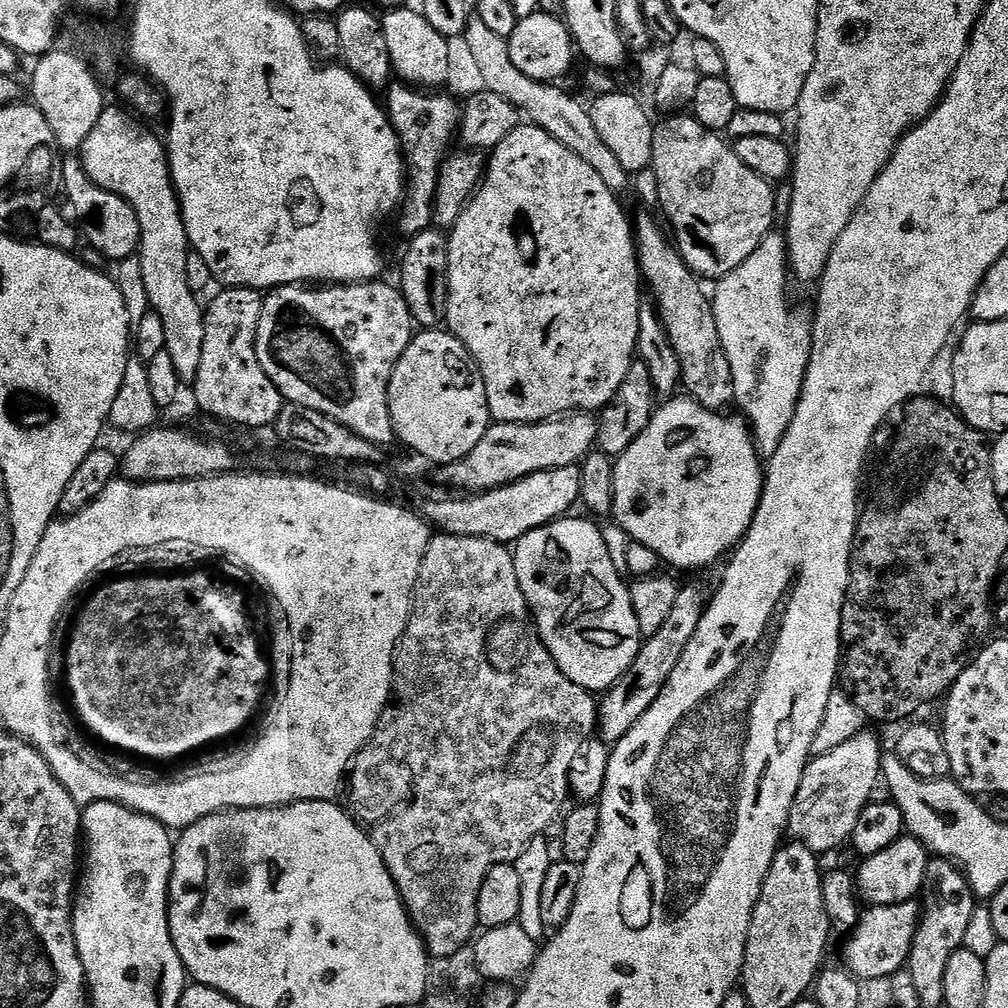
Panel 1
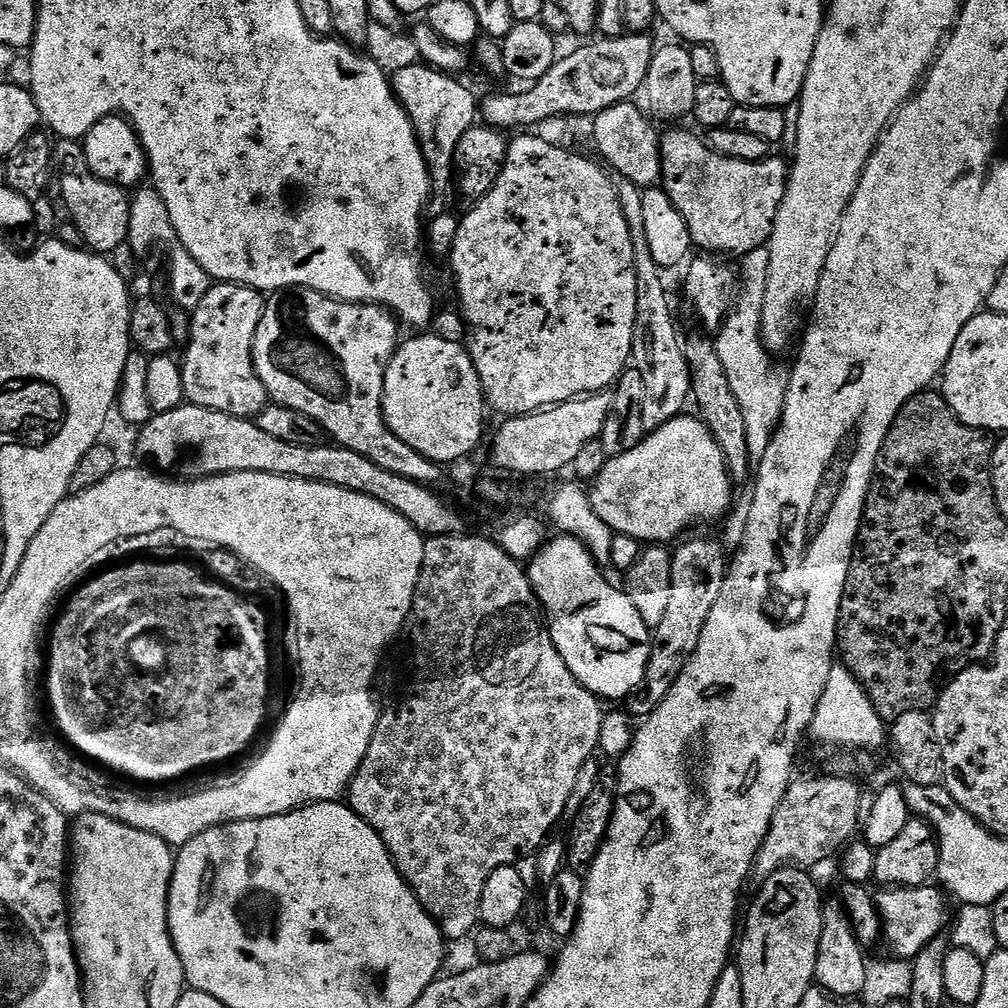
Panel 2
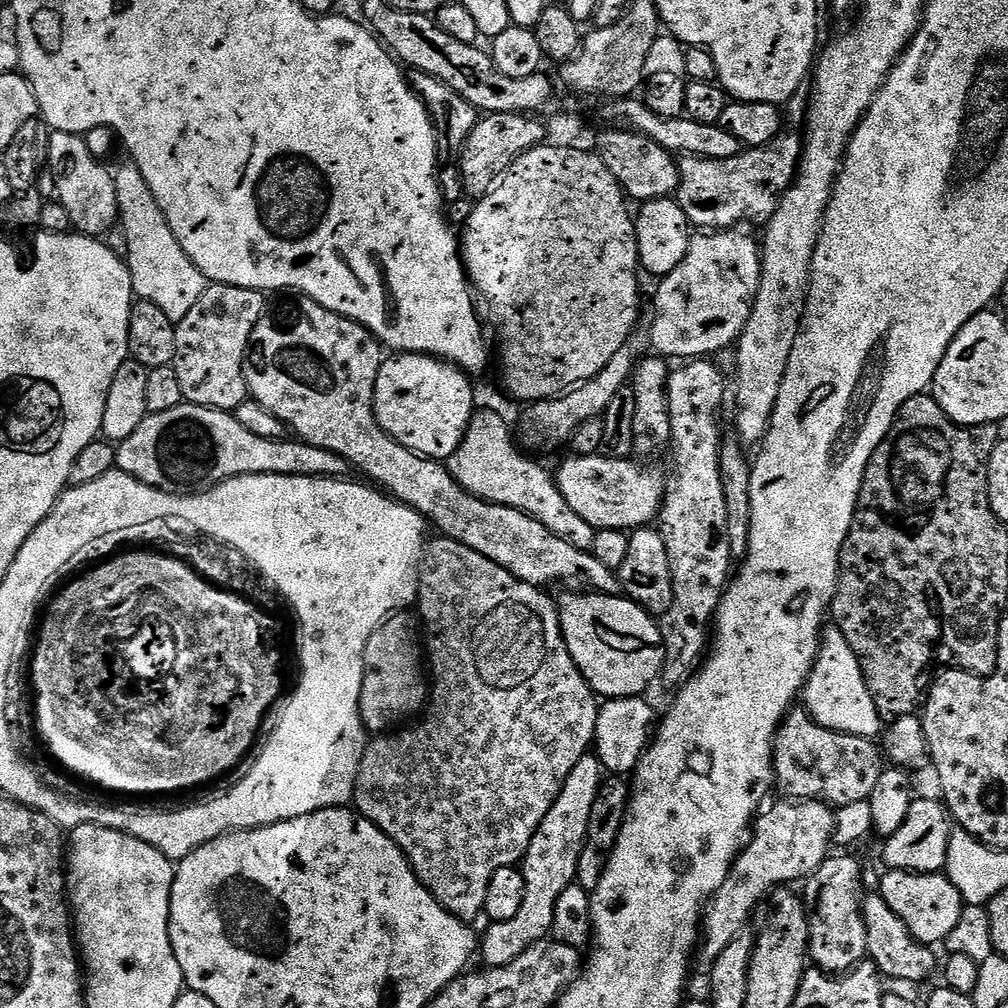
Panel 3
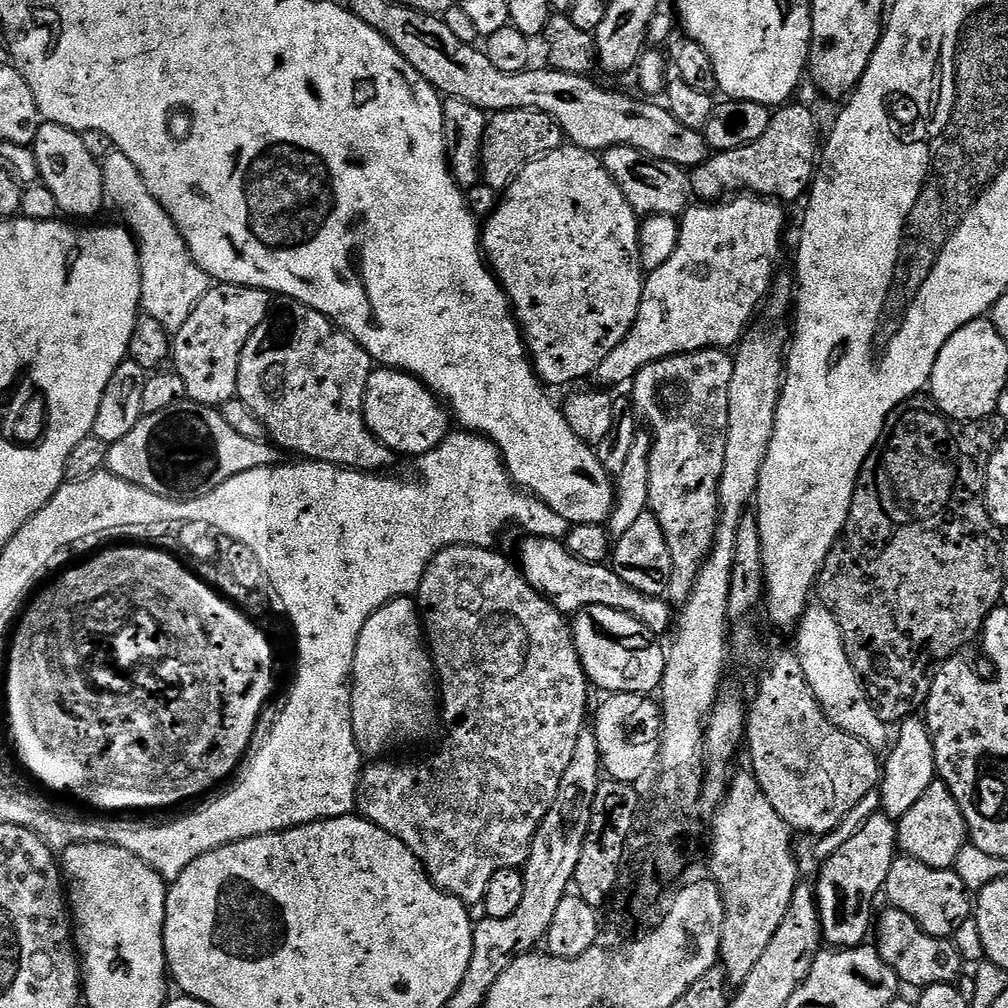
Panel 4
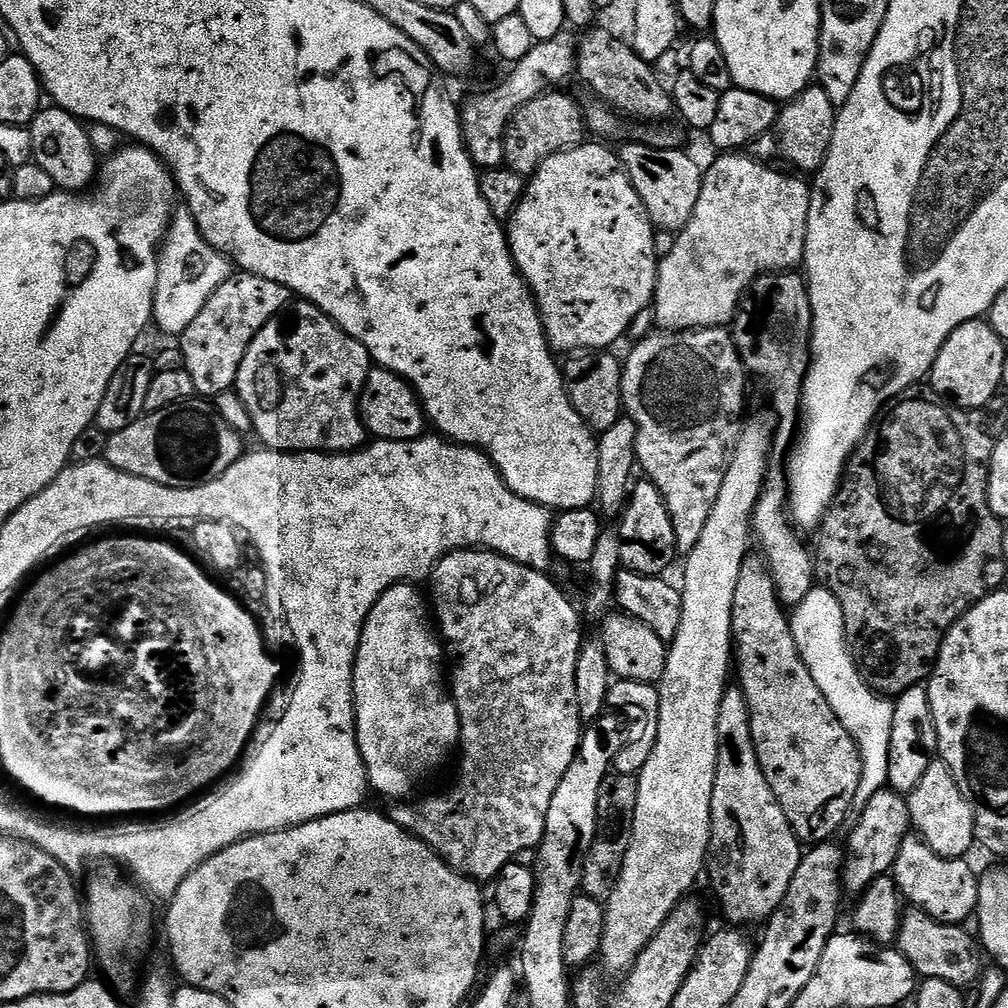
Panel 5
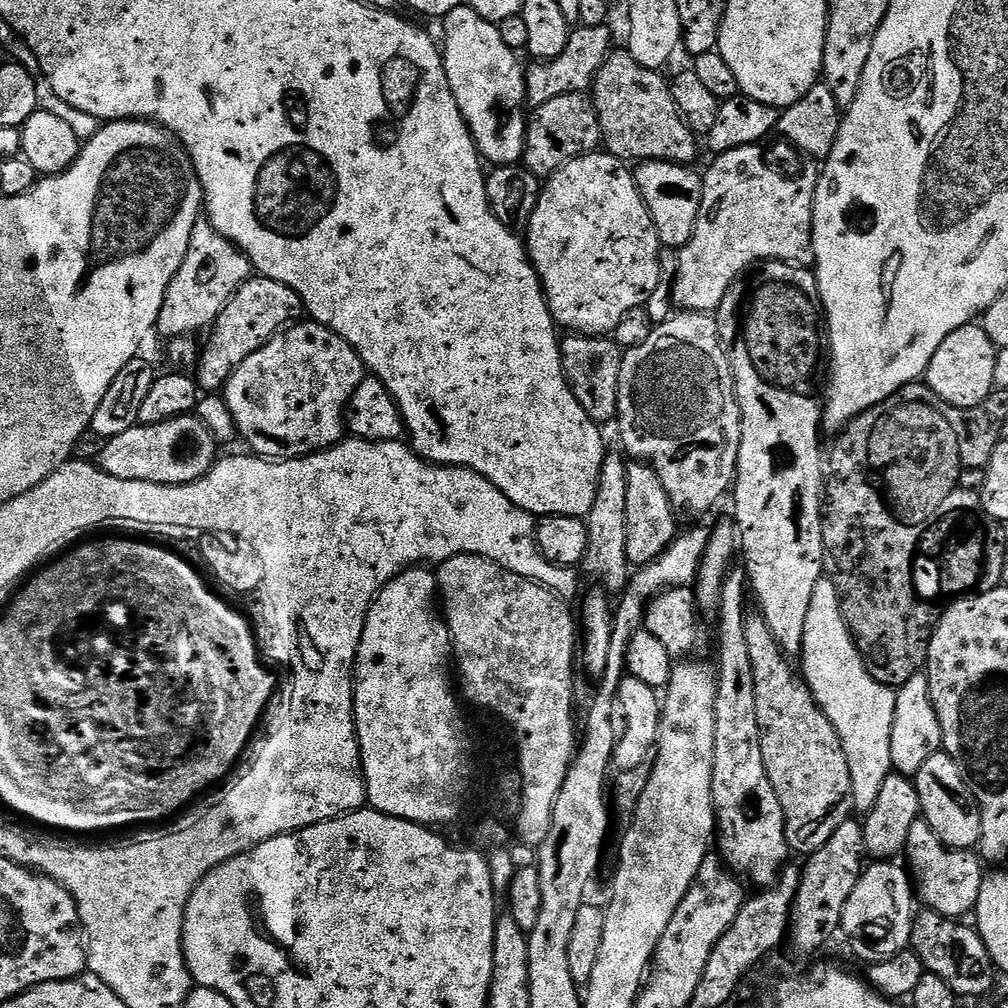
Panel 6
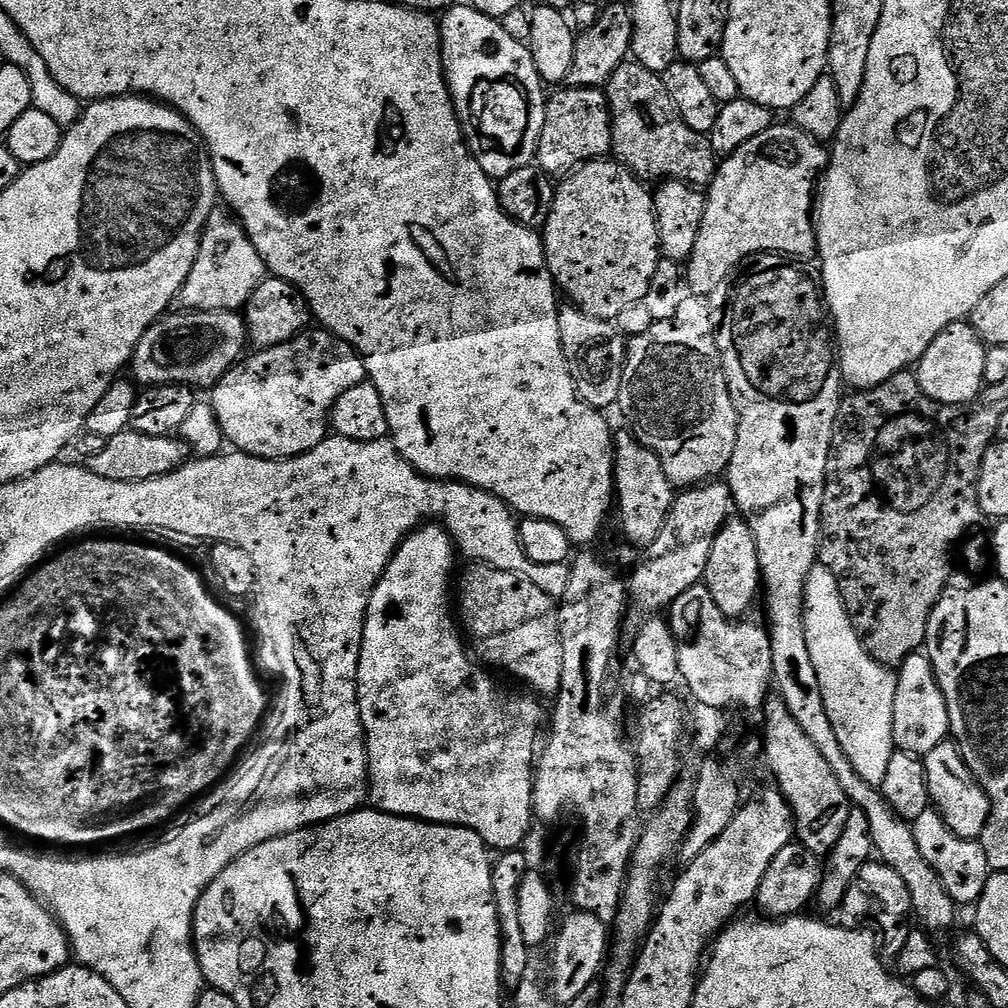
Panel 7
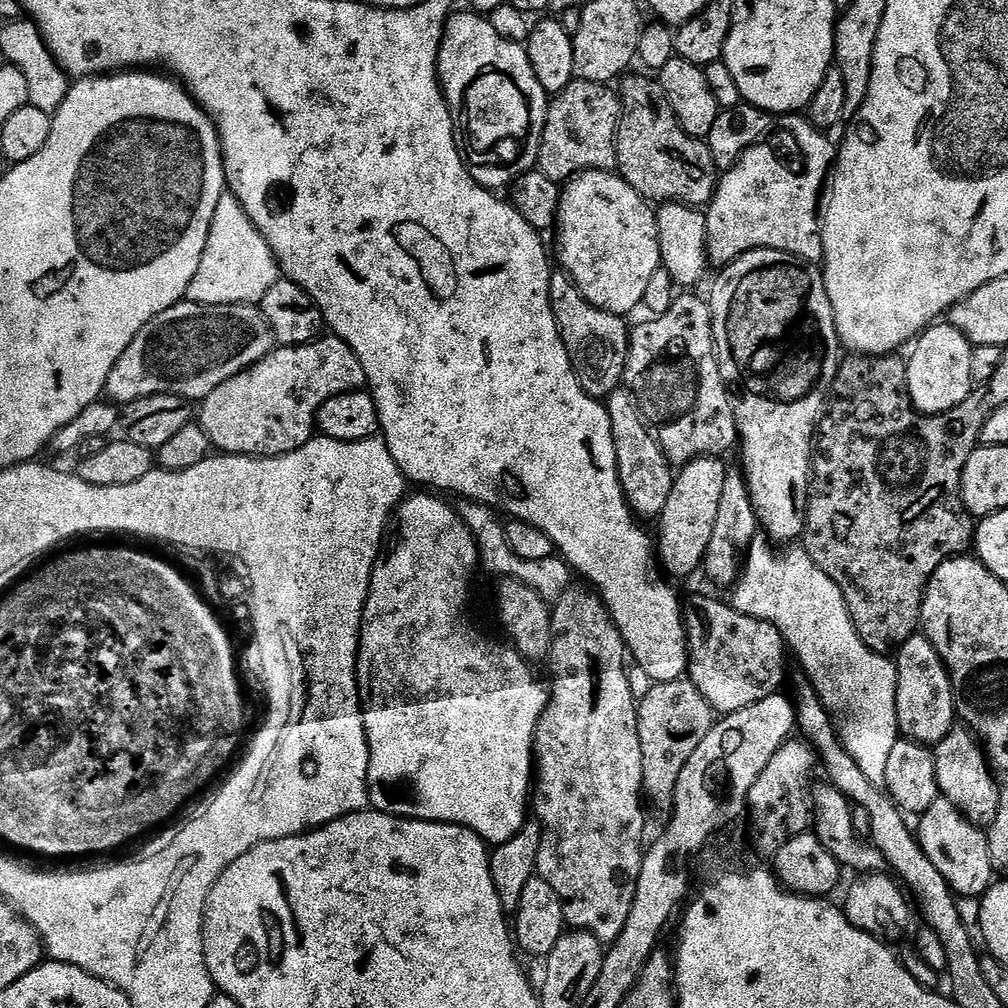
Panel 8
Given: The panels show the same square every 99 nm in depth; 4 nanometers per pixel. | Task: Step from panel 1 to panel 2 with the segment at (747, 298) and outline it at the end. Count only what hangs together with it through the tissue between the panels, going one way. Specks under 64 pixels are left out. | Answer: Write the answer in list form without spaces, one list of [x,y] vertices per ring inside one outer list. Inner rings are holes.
[[[767,247],[755,248],[743,257],[741,264],[744,265],[738,268],[738,291],[728,315],[715,333],[714,347],[718,362],[722,362],[726,382],[734,392],[738,410],[742,410],[742,419],[746,422],[748,457],[758,462],[762,454],[766,454],[766,446],[770,446],[772,435],[780,425],[788,389],[788,372],[772,361],[775,359],[760,338],[760,296],[765,290],[766,270],[769,266]]]

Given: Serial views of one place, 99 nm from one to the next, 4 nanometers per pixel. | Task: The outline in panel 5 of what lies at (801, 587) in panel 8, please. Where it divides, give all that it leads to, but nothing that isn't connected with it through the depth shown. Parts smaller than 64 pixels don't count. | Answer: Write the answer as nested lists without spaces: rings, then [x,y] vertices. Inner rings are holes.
[[[812,587],[804,601],[791,609],[790,623],[802,662],[806,662],[806,670],[810,670],[814,682],[818,682],[818,690],[822,690],[826,702],[830,702],[834,714],[842,721],[847,721],[848,716],[856,716],[850,720],[851,731],[856,734],[866,731],[868,716],[864,712],[875,710],[878,696],[864,679],[848,646],[842,606],[836,595],[829,588]]]

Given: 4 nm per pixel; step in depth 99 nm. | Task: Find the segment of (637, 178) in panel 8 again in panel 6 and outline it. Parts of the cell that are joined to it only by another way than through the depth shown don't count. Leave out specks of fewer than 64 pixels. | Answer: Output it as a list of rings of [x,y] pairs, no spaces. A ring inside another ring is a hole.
[[[613,50],[602,62],[590,99],[598,114],[603,147],[619,160],[668,160],[685,166],[693,163],[697,137],[678,114],[669,81],[662,76],[659,71],[640,66],[627,50]]]

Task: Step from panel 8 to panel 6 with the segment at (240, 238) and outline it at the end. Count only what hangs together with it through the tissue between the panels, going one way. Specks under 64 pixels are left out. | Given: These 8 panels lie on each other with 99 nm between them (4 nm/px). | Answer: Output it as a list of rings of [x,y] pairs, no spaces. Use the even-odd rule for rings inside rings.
[[[202,218],[196,223],[190,238],[190,250],[166,290],[156,332],[164,335],[164,338],[171,338],[190,336],[202,328],[211,329],[218,314],[222,314],[232,295],[249,280],[253,272],[252,261],[244,255],[243,250],[223,236],[211,220]]]

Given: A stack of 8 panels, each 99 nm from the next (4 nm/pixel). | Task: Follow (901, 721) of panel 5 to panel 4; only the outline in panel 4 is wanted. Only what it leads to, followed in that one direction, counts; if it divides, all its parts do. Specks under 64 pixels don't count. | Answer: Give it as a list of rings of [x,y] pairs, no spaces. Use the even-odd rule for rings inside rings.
[[[913,714],[899,728],[896,745],[893,746],[888,760],[886,756],[883,761],[882,783],[878,788],[878,797],[884,803],[883,811],[893,818],[905,816],[910,806],[914,806],[914,802],[918,802],[918,798],[922,798],[922,794],[926,794],[926,790],[930,790],[930,786],[938,778],[936,751],[927,723],[919,715]]]

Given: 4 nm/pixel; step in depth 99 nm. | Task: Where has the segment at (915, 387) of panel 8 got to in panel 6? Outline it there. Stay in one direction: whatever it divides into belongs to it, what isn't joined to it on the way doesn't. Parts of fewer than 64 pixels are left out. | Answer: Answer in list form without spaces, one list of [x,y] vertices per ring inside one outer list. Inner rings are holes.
[[[973,322],[954,330],[938,346],[926,373],[926,388],[938,400],[945,400],[959,408],[973,408],[994,391],[994,362],[996,345],[990,342],[986,330]]]

